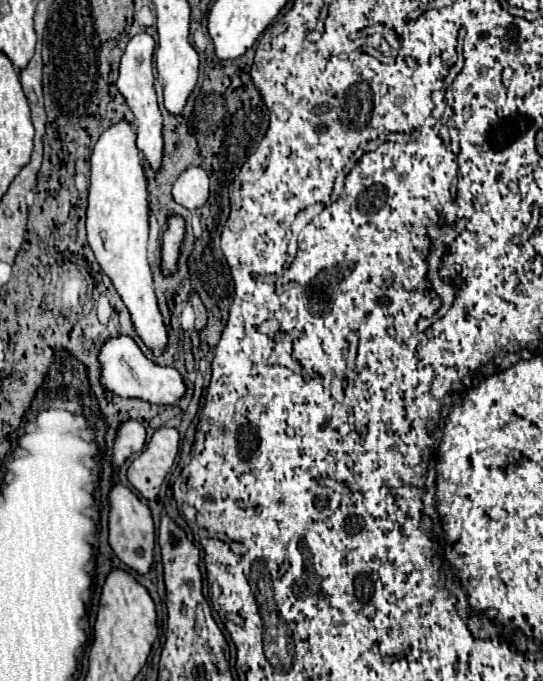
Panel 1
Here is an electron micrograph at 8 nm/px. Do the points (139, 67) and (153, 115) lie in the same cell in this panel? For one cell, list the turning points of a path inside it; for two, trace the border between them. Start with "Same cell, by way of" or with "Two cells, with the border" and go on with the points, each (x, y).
Same cell, by way of (145, 91)

